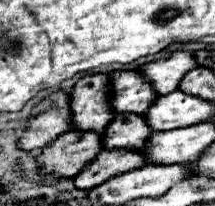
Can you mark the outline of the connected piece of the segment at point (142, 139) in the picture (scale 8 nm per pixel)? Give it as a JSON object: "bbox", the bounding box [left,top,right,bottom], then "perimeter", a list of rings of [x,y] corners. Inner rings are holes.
{"bbox":[105,113,151,149],"perimeter":[[[119,113],[105,135],[105,149],[143,149],[151,135],[151,125],[143,115]]]}

